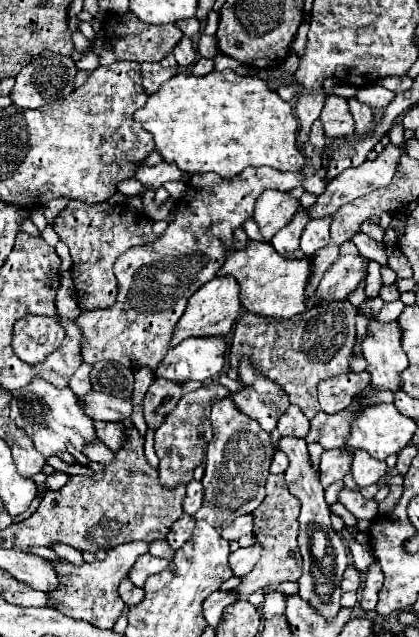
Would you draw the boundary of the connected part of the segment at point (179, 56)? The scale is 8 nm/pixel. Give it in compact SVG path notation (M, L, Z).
M183 36L181 42L175 46L173 56L175 56L179 66L191 66L195 62L195 50L193 50L193 44L187 36Z

